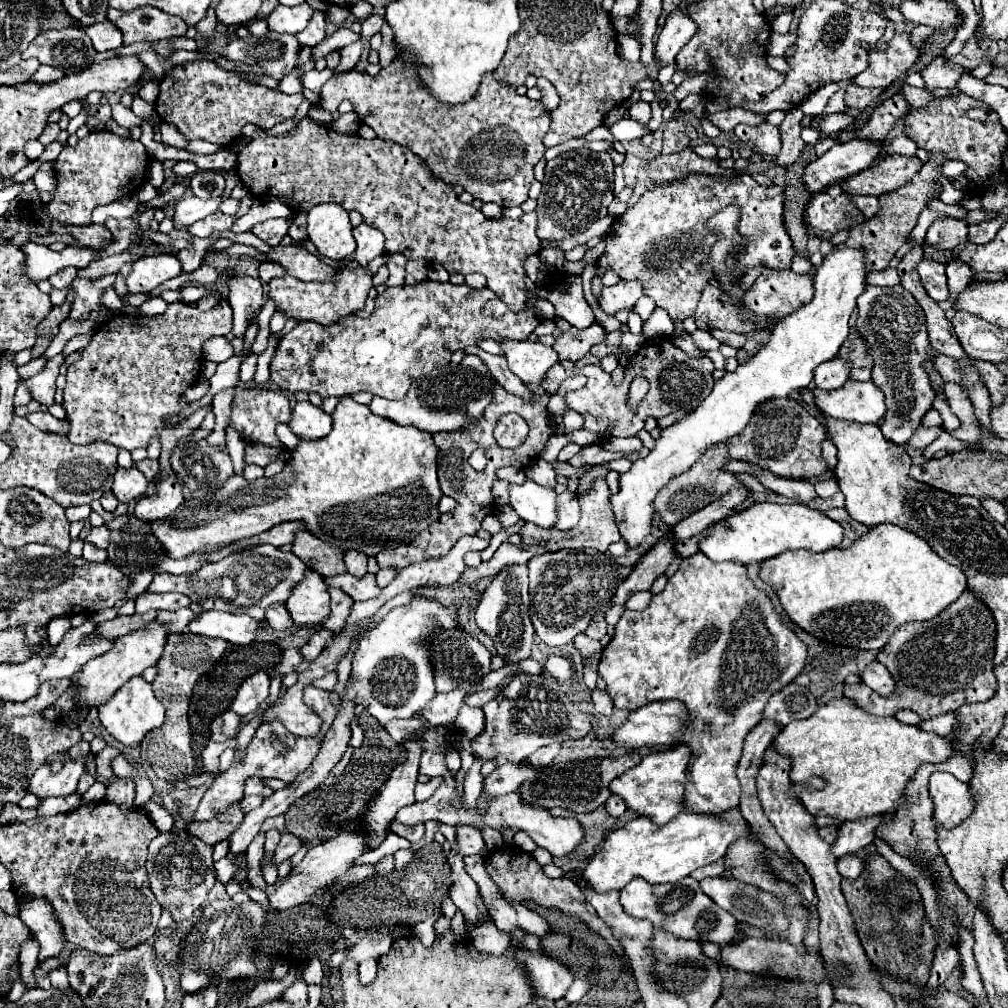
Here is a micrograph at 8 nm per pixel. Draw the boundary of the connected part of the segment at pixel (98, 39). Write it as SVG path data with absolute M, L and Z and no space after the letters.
M108 19L106 21L98 21L90 27L86 27L86 33L88 37L92 39L92 45L96 51L108 51L108 49L118 49L122 47L122 33L120 29L110 23Z

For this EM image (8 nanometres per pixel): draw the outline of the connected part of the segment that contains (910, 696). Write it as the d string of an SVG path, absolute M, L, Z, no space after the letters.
M966 591L938 617L922 623L900 625L884 649L878 653L878 661L886 665L896 679L896 693L892 697L880 697L864 683L844 683L843 695L856 701L856 705L868 713L884 717L894 715L898 709L912 709L922 719L956 711L966 703L988 701L996 693L992 663L994 649L994 617L990 609L986 609L986 605L974 597L974 593Z

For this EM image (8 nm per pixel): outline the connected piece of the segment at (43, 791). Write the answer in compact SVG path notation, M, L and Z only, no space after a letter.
M62 753L58 759L60 763L58 771L52 769L52 763L44 763L30 779L28 791L38 797L58 797L74 793L80 775L88 771L88 757L92 755L72 757L70 753Z

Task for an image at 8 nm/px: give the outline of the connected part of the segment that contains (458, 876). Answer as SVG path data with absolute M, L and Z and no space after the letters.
M452 855L448 857L450 869L452 869L452 885L450 885L450 897L454 905L464 913L466 921L478 923L482 919L480 911L476 909L476 897L478 897L478 887L472 881L472 877L466 873L462 855Z

